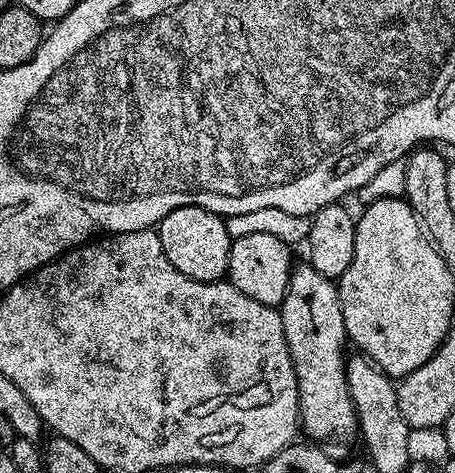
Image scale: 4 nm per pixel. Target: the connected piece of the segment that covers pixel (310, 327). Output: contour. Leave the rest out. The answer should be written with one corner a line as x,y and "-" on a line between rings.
293,265
284,301
278,309
282,328
286,332
286,344
296,369
303,433
312,440
336,438
351,430
353,433
357,429
356,413
350,398
350,388
346,384
346,335
337,283
322,276
322,272
313,266

